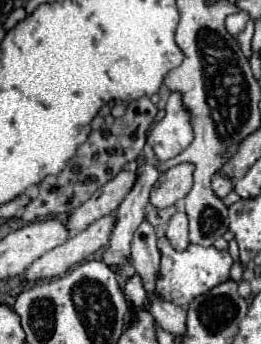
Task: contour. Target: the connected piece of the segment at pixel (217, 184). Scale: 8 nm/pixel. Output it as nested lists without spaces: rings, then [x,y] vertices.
[[[215,174],[215,176],[213,176],[213,182],[211,182],[211,188],[213,188],[213,192],[215,192],[219,198],[225,198],[225,196],[233,190],[233,180],[227,178],[225,174]]]

